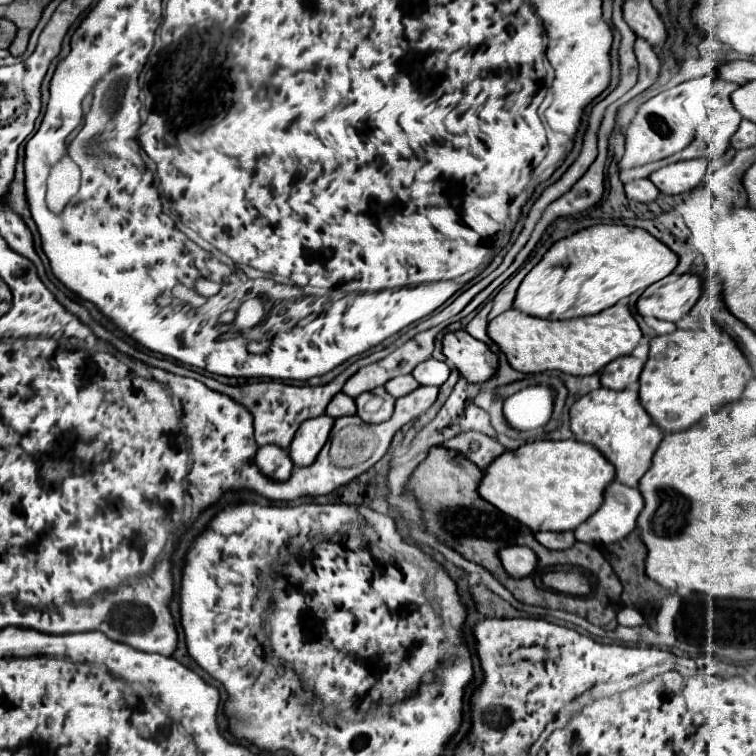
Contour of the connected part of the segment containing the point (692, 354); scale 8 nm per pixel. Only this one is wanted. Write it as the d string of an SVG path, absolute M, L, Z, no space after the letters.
M677 329L649 343L649 359L639 377L639 401L663 433L683 431L719 407L739 401L753 371L723 329Z

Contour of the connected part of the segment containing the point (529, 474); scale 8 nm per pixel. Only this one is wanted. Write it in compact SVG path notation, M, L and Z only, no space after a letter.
M577 439L567 441L533 441L517 447L515 451L505 451L493 459L479 481L479 495L495 505L499 511L509 513L513 519L521 521L533 531L573 531L577 523L583 523L601 505L601 495L605 487L615 479L613 465L595 449Z

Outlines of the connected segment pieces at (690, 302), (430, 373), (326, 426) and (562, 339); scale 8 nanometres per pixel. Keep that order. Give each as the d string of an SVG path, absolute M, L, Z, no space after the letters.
M671 273L645 289L637 301L637 309L643 317L677 323L701 297L701 285L701 277L697 275Z
M427 359L423 363L419 363L413 373L411 373L421 385L443 385L449 377L449 367L443 361L437 359Z
M321 415L317 419L307 419L299 427L299 431L293 437L293 443L289 447L289 457L295 467L307 467L317 459L321 447L325 445L325 441L329 437L331 427L333 427L333 417L329 417L329 415Z
M617 303L597 315L567 321L539 319L525 315L517 309L509 309L489 321L487 335L493 343L497 343L499 351L505 353L509 365L525 375L541 371L593 375L613 359L621 355L631 355L631 351L641 341L641 329L625 303Z

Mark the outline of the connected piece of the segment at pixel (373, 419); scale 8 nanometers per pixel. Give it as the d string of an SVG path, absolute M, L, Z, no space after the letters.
M379 387L365 395L359 395L355 399L355 403L357 403L357 415L365 423L377 425L377 423L391 419L393 407L395 407L395 397L391 397L383 387Z

